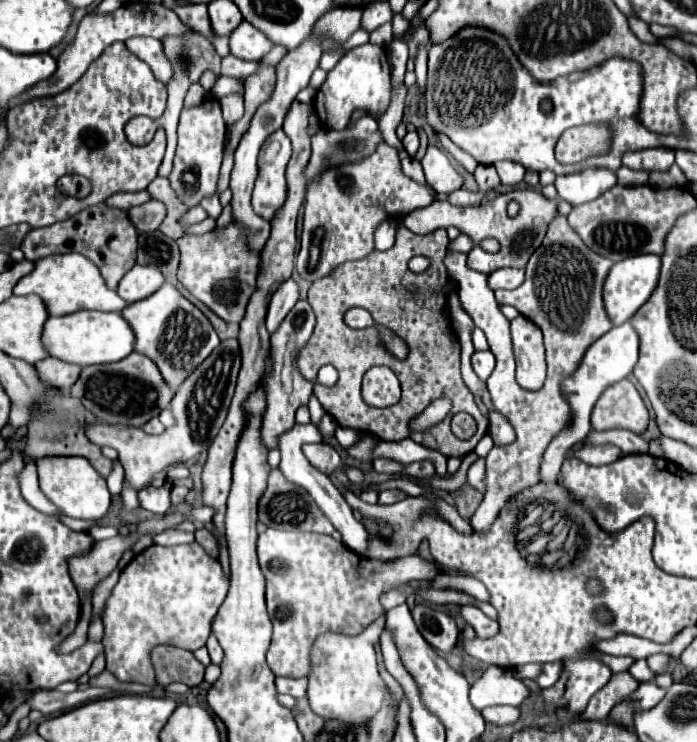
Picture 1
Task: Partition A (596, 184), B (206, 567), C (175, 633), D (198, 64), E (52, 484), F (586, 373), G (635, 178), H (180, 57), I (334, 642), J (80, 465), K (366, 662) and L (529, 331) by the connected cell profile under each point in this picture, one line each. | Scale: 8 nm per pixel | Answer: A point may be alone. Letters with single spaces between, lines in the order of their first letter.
A
B C
D H
E J
F
G
I K
L

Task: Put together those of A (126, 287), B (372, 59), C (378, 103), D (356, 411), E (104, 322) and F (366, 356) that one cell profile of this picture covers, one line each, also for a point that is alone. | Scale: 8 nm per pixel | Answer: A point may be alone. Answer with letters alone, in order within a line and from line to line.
A
B C
D F
E

